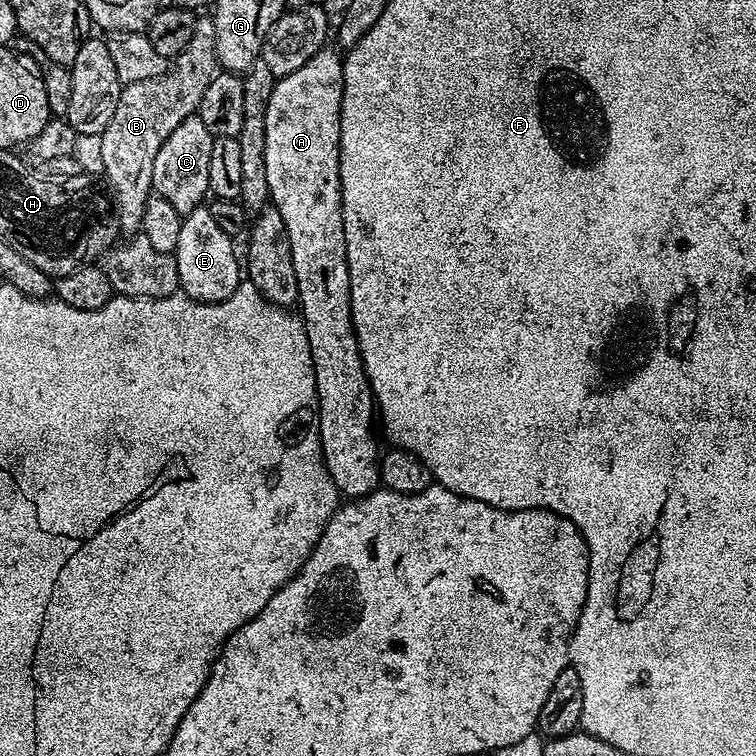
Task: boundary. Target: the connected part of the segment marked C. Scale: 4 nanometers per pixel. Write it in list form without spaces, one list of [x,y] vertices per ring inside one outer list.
[[[199,114],[183,120],[162,142],[162,150],[158,150],[158,158],[154,158],[154,178],[152,191],[155,195],[166,198],[174,210],[181,214],[193,212],[195,208],[205,203],[204,196],[209,195],[208,183],[210,182],[210,150],[212,149],[213,136],[206,130]]]

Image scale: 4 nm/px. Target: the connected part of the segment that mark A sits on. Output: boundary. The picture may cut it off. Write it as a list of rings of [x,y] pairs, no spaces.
[[[325,46],[321,48],[306,66],[294,70],[294,74],[286,74],[279,77],[274,86],[274,94],[270,94],[270,102],[266,106],[266,182],[271,207],[282,214],[282,222],[286,222],[286,234],[290,234],[290,250],[294,254],[294,274],[298,277],[298,301],[299,319],[302,321],[302,336],[306,341],[307,355],[312,358],[312,376],[316,379],[316,407],[320,417],[320,454],[322,463],[334,482],[337,493],[349,501],[358,500],[362,496],[368,496],[381,487],[380,462],[378,451],[376,452],[376,440],[372,437],[372,420],[377,419],[378,409],[376,396],[368,381],[369,376],[364,369],[364,363],[360,357],[360,344],[356,340],[356,328],[352,325],[352,299],[350,298],[350,270],[346,258],[346,234],[344,233],[344,203],[340,193],[340,111],[342,110],[342,90],[344,89],[344,61],[341,53],[335,47]]]

